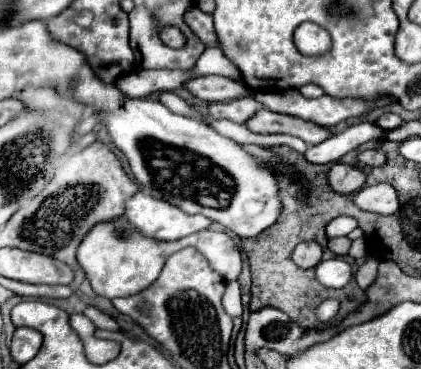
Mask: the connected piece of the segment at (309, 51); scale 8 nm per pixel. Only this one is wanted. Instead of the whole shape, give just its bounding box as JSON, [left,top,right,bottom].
[294,22,331,56]

